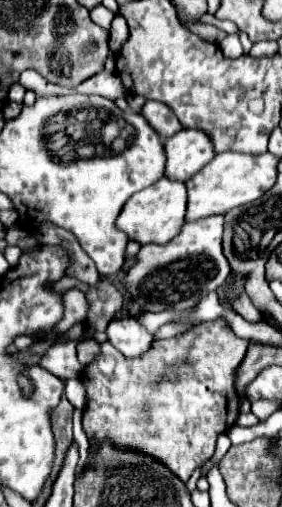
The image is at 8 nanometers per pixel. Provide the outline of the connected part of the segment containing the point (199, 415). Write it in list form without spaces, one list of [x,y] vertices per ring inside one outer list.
[[[224,319],[200,323],[174,339],[158,341],[158,347],[142,359],[126,359],[118,349],[110,347],[110,343],[102,343],[102,353],[84,371],[90,397],[84,411],[84,431],[88,439],[112,439],[118,447],[146,451],[146,455],[162,459],[182,481],[188,481],[194,469],[214,455],[216,437],[228,431],[238,417],[240,397],[234,387],[234,377],[248,345],[250,341],[236,337]]]

